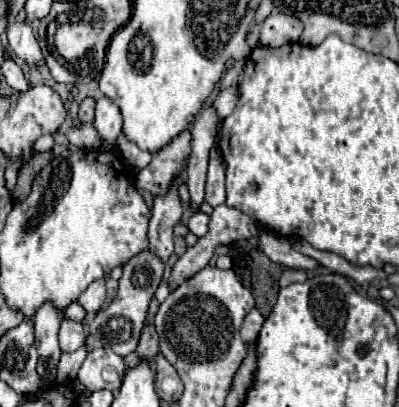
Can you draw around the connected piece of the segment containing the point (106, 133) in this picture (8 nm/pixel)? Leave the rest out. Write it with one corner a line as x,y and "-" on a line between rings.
100,98
96,102
94,128
98,130
98,136
102,140
98,150
112,150
116,138
122,132
122,114
118,112
118,106
112,100

